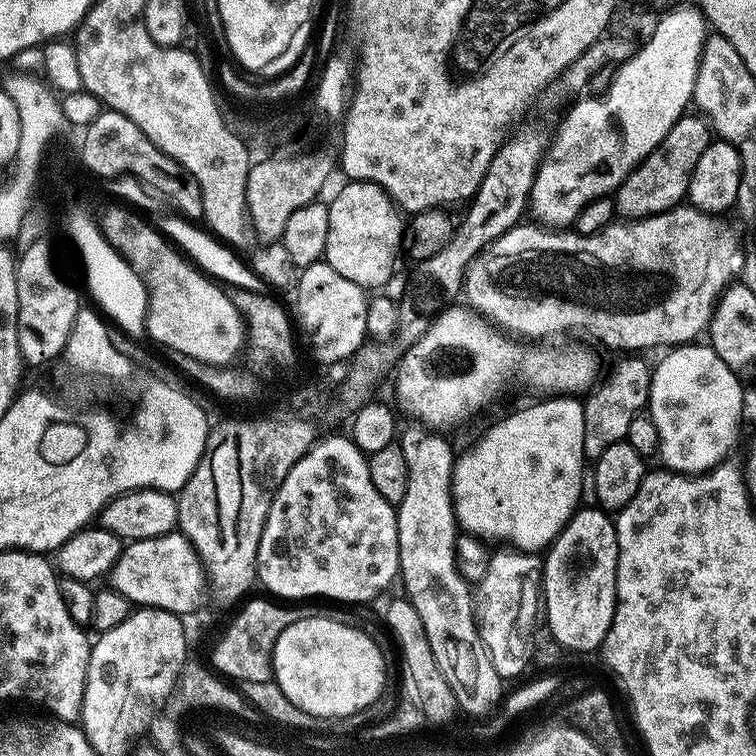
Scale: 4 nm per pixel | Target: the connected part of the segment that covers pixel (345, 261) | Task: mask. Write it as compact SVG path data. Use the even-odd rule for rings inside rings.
M353 180L345 185L345 188L337 190L333 200L327 201L330 214L330 234L326 234L324 260L330 266L334 266L334 270L338 270L338 274L342 274L342 278L350 278L350 282L362 286L365 290L383 289L380 287L395 274L396 263L402 260L405 217L397 208L396 201L388 195L387 190L379 188L377 184Z

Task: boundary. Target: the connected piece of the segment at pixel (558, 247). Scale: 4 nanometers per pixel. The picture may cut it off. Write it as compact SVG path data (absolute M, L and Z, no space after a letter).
M677 206L659 212L653 216L644 216L641 220L621 219L619 222L607 224L598 234L578 234L574 230L557 230L545 228L535 222L521 222L516 224L502 238L498 238L489 244L483 252L479 252L470 262L470 266L464 272L464 286L462 296L467 307L473 312L480 313L485 320L491 322L495 327L503 330L513 338L523 338L528 342L548 342L551 336L564 336L569 332L569 337L577 338L579 341L588 342L597 340L608 348L621 348L621 353L636 354L640 348L667 349L669 346L679 346L693 343L697 338L703 337L708 331L712 315L716 310L725 289L737 283L740 271L744 265L746 249L740 232L736 229L735 219L727 220L729 217L714 212L703 212L691 206Z

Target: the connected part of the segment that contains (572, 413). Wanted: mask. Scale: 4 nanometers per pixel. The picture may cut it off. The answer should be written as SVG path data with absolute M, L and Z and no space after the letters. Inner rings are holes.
M572 394L537 400L537 404L520 408L486 429L473 448L455 457L452 466L452 505L457 525L467 535L485 542L501 540L501 545L533 554L554 543L556 535L581 507L580 491L586 469L584 400Z

